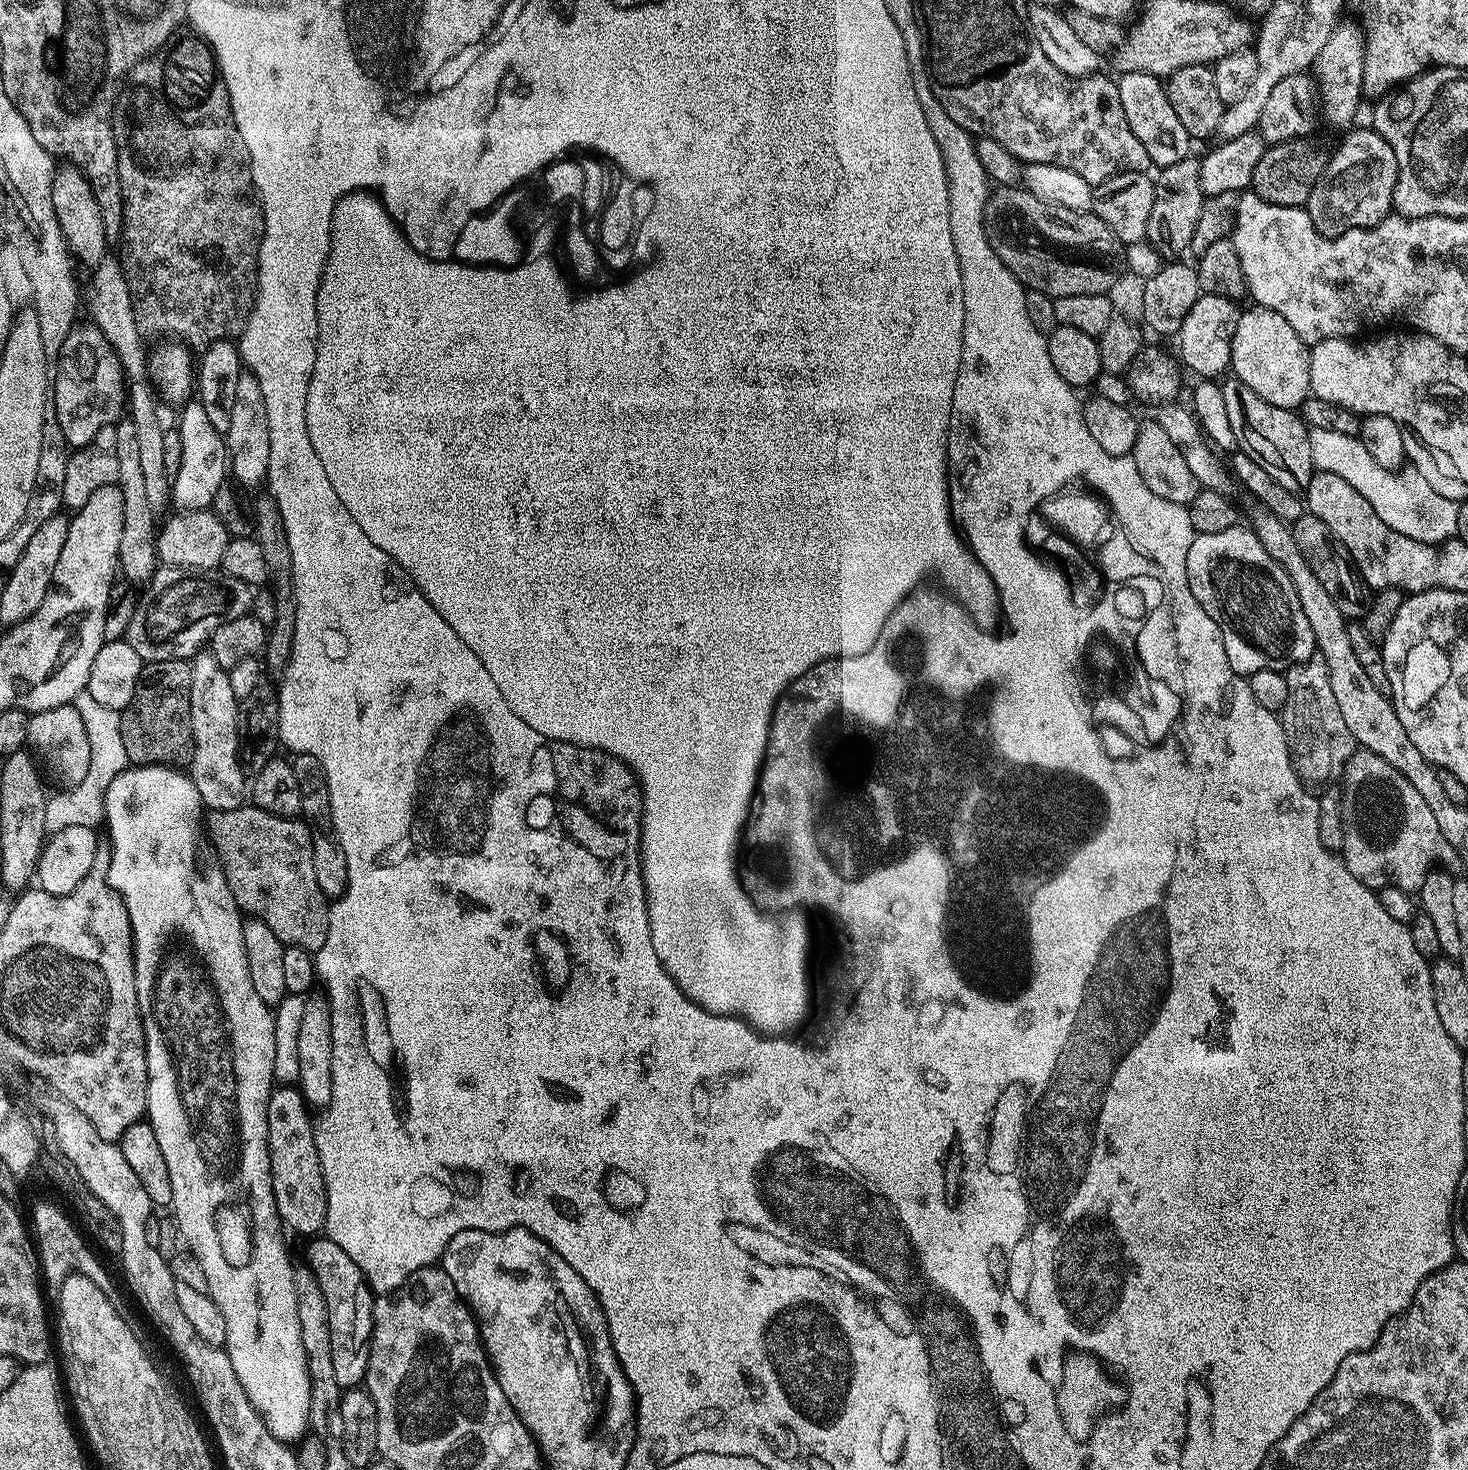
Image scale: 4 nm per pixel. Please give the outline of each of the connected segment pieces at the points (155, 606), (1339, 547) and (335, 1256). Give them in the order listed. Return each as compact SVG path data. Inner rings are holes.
M188 574L183 578L184 580L176 580L173 584L168 584L152 601L141 599L137 603L136 609L134 610L134 618L130 618L130 626L126 630L124 639L127 640L130 646L134 646L134 651L138 654L138 658L142 658L148 664L153 664L154 662L170 662L171 660L188 660L189 658L196 655L197 652L201 651L211 641L212 636L218 630L218 626L222 626L226 622L234 622L234 618L242 618L243 616L249 615L250 609L252 607L252 597L254 595L253 585L242 582L238 578L233 576L226 576L223 574L217 575L217 580L208 580L207 575L204 574Z
M1305 514L1302 518L1291 521L1290 527L1294 542L1298 542L1298 550L1302 550L1302 558L1306 558L1310 570L1314 570L1314 578L1318 578L1322 586L1326 586L1326 591L1330 593L1330 598L1334 598L1338 610L1342 610L1345 618L1364 617L1370 603L1369 589L1356 571L1346 546L1341 540L1334 538L1330 526L1326 526L1322 518Z
M320 1234L309 1239L307 1271L316 1277L318 1286L326 1300L326 1314L330 1322L330 1358L334 1361L334 1378L338 1378L340 1389L355 1388L365 1383L368 1375L368 1348L372 1344L372 1306L374 1293L368 1286L368 1279L354 1266L354 1258L338 1246L338 1242L329 1240L327 1235Z

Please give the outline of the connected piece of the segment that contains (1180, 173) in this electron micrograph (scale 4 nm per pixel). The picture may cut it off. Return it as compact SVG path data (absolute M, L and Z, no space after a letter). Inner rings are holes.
M1189 154L1182 162L1174 166L1159 169L1154 176L1154 206L1150 210L1147 239L1161 253L1188 252L1194 238L1194 226L1198 214L1202 214L1205 202L1202 182L1200 181L1200 160Z

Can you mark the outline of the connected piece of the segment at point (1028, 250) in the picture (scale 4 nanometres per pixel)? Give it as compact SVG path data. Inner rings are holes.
M1000 186L989 195L982 214L988 245L996 251L1000 261L1015 274L1030 292L1041 292L1053 300L1078 294L1111 293L1122 272L1122 245L1116 235L1091 212L1075 212L1034 198L1023 186Z

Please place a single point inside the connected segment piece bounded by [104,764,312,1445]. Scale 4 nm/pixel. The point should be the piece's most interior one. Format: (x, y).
(210, 1043)

